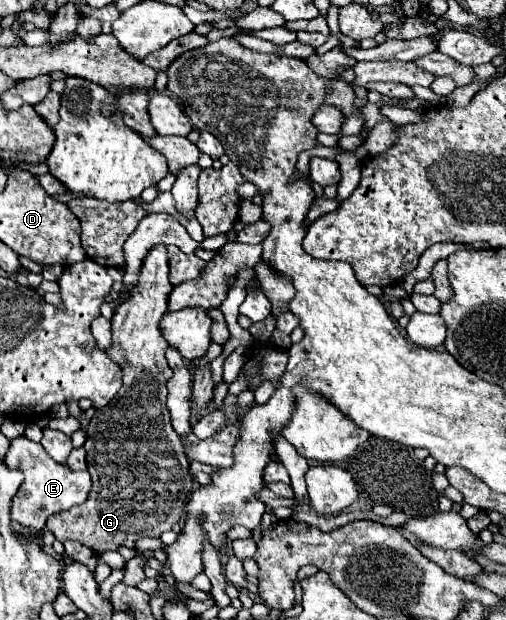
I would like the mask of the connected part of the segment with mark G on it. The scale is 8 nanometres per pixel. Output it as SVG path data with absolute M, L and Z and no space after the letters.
M156 244L146 260L142 262L138 284L130 290L130 298L122 302L112 318L112 346L106 350L110 358L122 366L124 370L124 386L114 396L114 400L96 410L90 426L86 430L88 438L84 444L88 458L88 472L92 474L92 490L84 504L74 506L66 512L50 516L46 522L48 532L56 536L56 540L78 540L80 544L92 548L96 554L102 550L116 550L120 544L134 548L136 540L142 536L160 536L180 520L184 514L184 504L188 500L188 492L194 488L194 480L188 472L188 460L182 452L182 440L174 432L170 424L170 414L166 408L168 388L166 382L172 378L172 368L168 366L164 352L168 348L166 338L162 336L160 320L168 312L168 294L172 292L172 284L168 280L168 254L164 244Z

